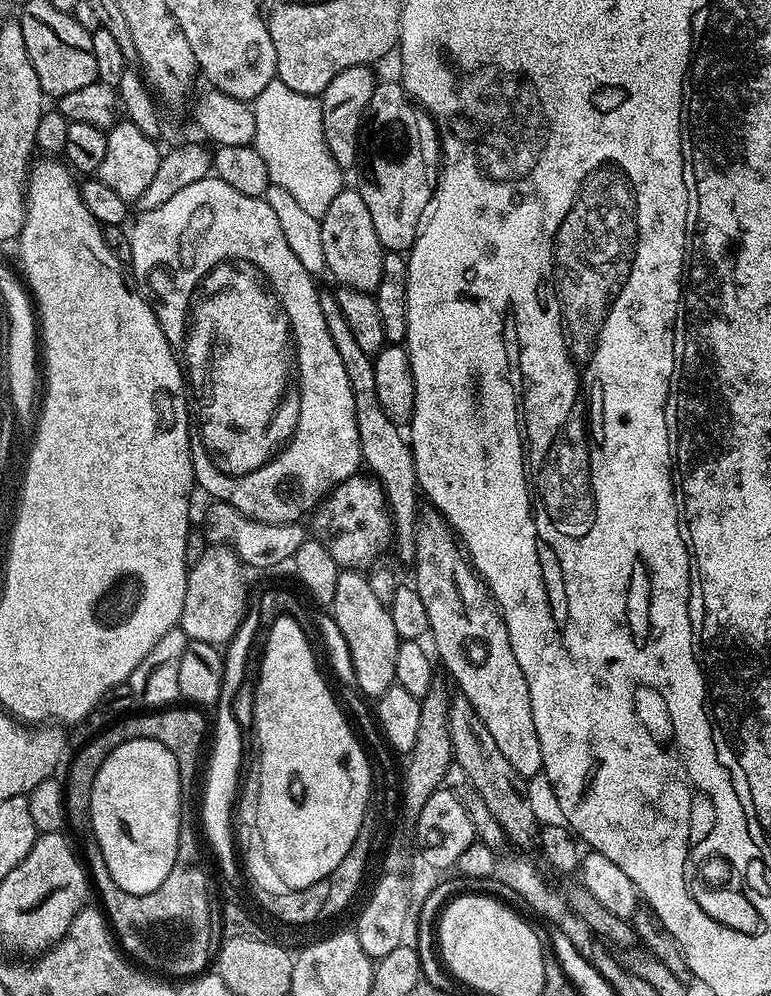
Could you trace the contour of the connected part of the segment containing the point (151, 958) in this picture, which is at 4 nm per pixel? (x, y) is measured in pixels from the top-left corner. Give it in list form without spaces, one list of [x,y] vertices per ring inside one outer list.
[[[188,826],[181,827],[180,837],[178,838],[178,854],[174,858],[174,866],[170,870],[170,874],[166,874],[166,882],[162,882],[162,886],[158,886],[158,890],[150,890],[150,894],[130,894],[129,892],[124,892],[122,890],[122,886],[118,886],[118,882],[114,882],[114,878],[109,878],[107,890],[99,890],[98,892],[98,898],[101,900],[99,903],[102,905],[102,911],[104,915],[108,917],[109,925],[121,949],[123,949],[123,951],[127,953],[133,961],[139,962],[143,965],[145,969],[157,968],[158,971],[165,972],[165,974],[160,973],[165,977],[189,976],[189,978],[195,978],[201,975],[202,970],[207,969],[204,967],[207,966],[208,962],[210,964],[210,961],[214,956],[214,944],[212,948],[212,900],[208,897],[208,876],[204,873],[203,866],[200,865],[200,846],[202,847],[201,841],[196,841],[195,834],[188,829]]]

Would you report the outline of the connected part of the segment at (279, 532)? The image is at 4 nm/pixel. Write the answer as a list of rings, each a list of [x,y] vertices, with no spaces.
[[[212,502],[209,505],[204,512],[204,532],[208,535],[207,543],[235,552],[241,565],[249,569],[287,565],[298,550],[298,546],[302,546],[302,542],[306,539],[306,528],[303,523],[271,524],[250,518],[229,504]]]

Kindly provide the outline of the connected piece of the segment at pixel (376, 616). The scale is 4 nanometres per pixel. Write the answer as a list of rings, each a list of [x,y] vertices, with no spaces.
[[[341,570],[338,586],[334,589],[334,602],[330,605],[330,615],[338,624],[345,639],[343,647],[353,663],[353,676],[356,685],[367,689],[371,698],[386,694],[396,683],[394,665],[401,638],[394,630],[390,610],[374,595],[367,575],[360,570]]]

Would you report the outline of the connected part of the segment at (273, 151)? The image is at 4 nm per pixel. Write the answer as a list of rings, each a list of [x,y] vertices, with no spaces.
[[[275,79],[258,94],[252,109],[256,123],[254,146],[266,162],[269,184],[290,190],[291,196],[303,210],[316,217],[326,214],[326,209],[346,186],[345,173],[330,158],[326,150],[326,134],[322,130],[322,106],[315,96],[298,94],[282,81]]]

